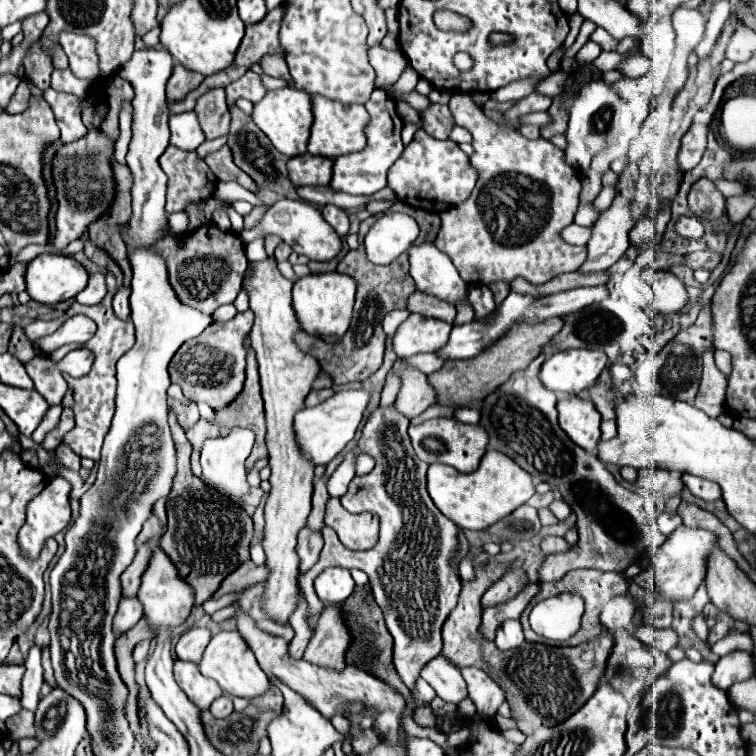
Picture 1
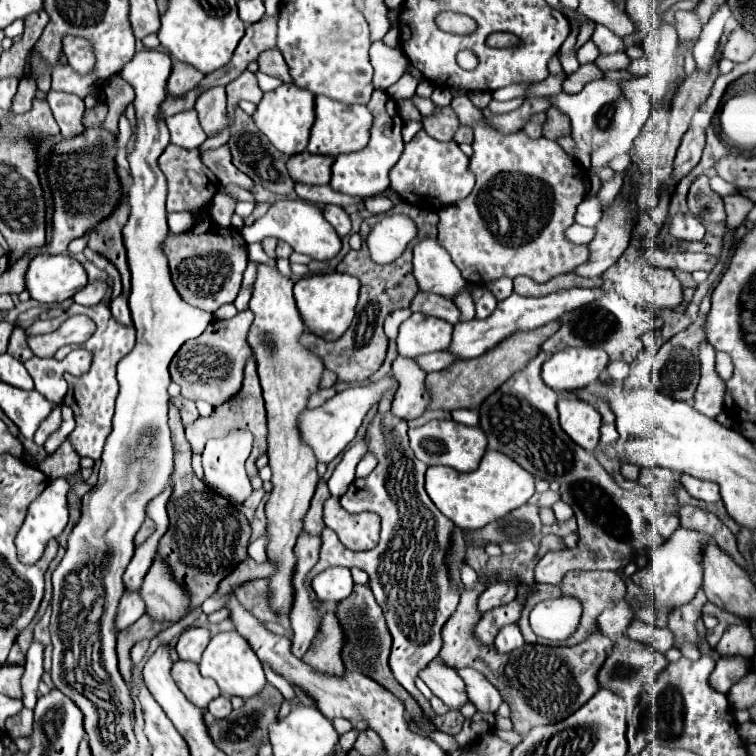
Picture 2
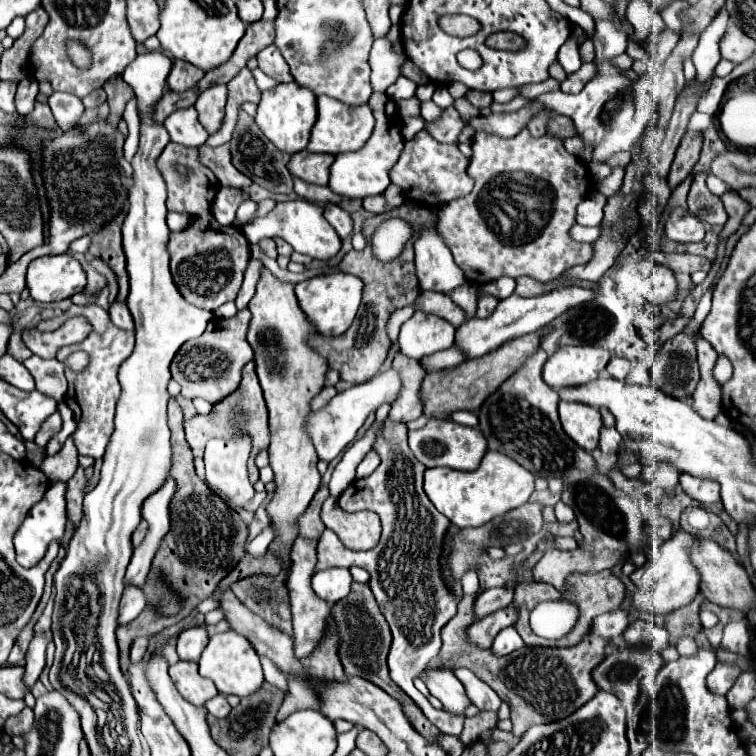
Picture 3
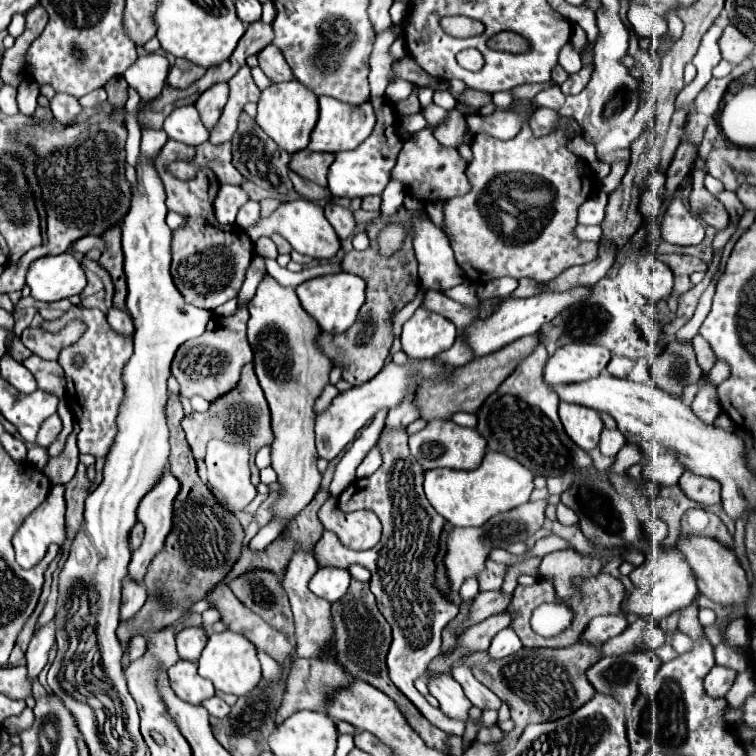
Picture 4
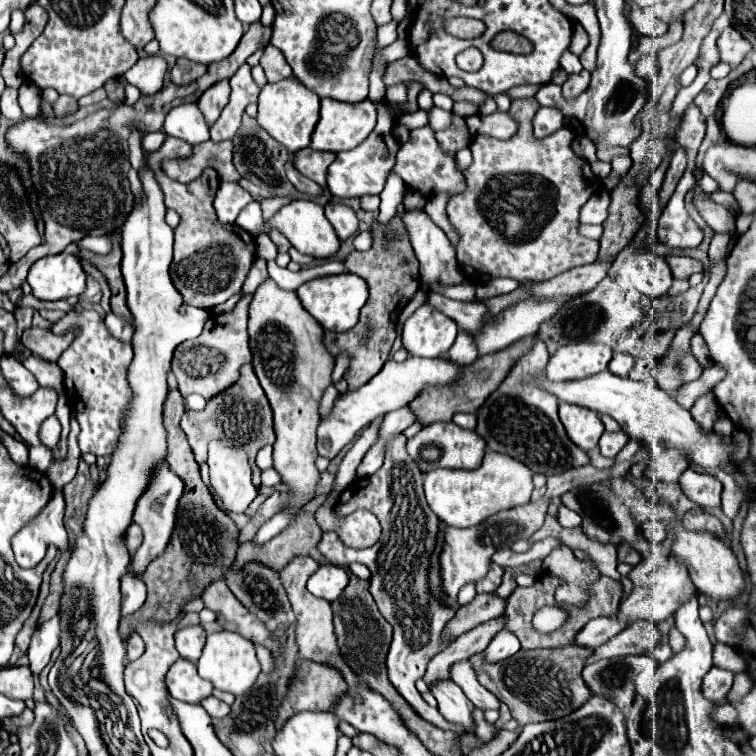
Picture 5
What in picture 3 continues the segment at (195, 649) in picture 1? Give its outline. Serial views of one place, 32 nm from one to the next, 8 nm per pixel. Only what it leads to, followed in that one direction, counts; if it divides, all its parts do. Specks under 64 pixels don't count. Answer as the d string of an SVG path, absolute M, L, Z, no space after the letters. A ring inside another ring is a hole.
M202 626L200 628L188 628L188 630L180 632L180 636L178 636L178 656L180 656L180 660L198 662L206 644L208 644L208 632Z

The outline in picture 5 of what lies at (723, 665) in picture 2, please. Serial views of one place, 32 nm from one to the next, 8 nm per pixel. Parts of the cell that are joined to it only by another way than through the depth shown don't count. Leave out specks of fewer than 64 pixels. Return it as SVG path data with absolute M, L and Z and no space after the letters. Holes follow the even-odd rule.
M714 666L706 676L704 676L704 684L702 684L702 692L708 700L724 700L728 690L732 688L732 682L734 682L734 672L730 670L724 670L724 668L718 668Z

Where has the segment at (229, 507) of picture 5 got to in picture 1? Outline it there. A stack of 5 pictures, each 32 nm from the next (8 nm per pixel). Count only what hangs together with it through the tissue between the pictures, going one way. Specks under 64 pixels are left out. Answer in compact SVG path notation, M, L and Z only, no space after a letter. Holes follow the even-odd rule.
M234 428L230 432L230 436L226 438L210 438L204 442L202 446L202 456L200 456L200 464L202 464L202 480L216 488L218 492L222 492L224 496L240 502L242 496L248 492L248 482L246 482L246 466L244 460L248 458L250 450L254 444L254 434L250 430L244 428Z

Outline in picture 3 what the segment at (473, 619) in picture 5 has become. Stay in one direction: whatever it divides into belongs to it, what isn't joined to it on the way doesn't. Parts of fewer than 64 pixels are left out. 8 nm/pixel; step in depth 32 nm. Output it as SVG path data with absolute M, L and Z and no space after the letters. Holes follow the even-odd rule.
M496 586L496 588L488 588L488 590L482 590L476 598L476 606L474 606L474 612L476 612L476 618L484 618L488 616L490 612L496 612L504 606L508 606L510 602L514 600L514 590L506 588L506 586Z

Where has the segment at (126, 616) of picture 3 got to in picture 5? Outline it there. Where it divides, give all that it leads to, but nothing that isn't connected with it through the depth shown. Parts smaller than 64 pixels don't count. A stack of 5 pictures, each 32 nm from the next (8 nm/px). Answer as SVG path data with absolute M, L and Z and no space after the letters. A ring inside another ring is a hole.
M128 572L122 580L122 616L134 614L146 600L146 588L144 582Z

